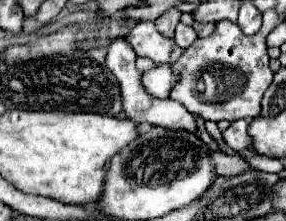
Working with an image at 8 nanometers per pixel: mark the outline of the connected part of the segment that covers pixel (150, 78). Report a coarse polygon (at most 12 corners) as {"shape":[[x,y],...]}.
{"shape":[[155,65],[143,73],[143,87],[167,99],[175,75],[173,65]]}

